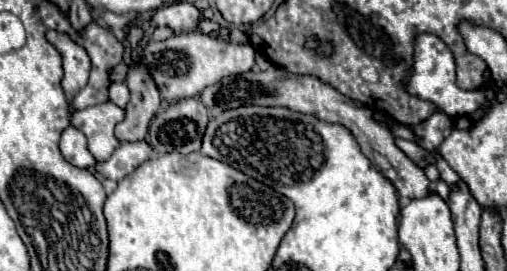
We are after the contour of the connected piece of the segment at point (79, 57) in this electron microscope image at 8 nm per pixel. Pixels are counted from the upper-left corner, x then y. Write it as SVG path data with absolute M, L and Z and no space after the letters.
M49 29L47 31L47 41L53 43L59 53L63 55L63 67L65 67L65 79L63 79L63 91L69 99L69 103L73 103L75 93L79 93L89 80L91 71L91 59L85 51L85 47L81 47L79 43L75 43L69 35Z

